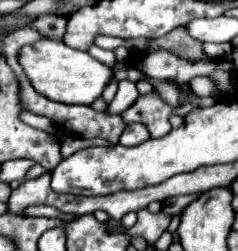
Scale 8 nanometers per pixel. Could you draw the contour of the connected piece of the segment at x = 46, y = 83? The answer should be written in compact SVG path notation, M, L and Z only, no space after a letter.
M38 40L34 44L22 46L18 52L18 62L24 68L24 74L36 88L36 92L46 96L48 100L64 104L90 106L102 94L106 82L112 78L112 70L88 56L88 52L72 50L64 42L56 40Z

